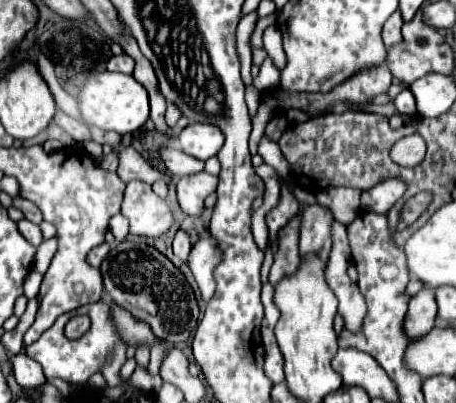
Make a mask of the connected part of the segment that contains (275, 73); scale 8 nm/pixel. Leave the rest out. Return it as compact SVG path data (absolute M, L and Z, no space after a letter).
M266 57L264 63L262 63L262 67L260 67L260 75L254 79L254 87L264 93L264 91L276 87L278 81L280 81L280 71L274 67L272 59Z

